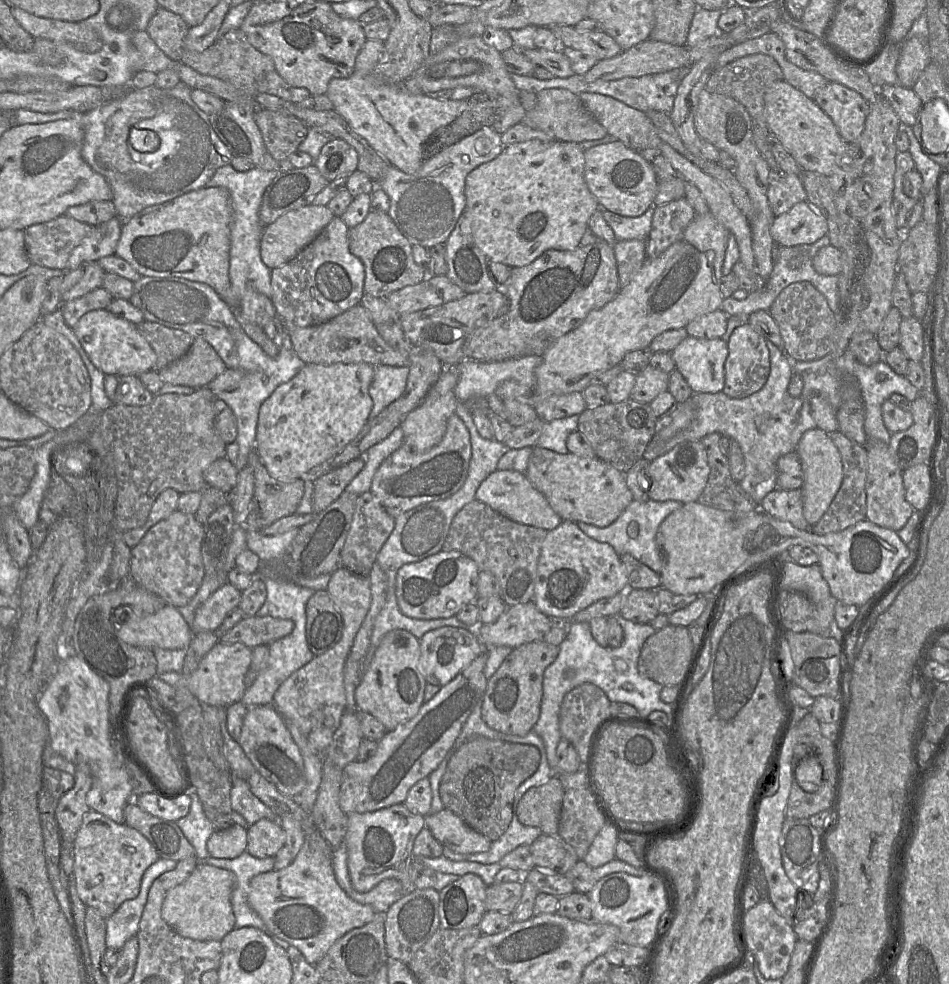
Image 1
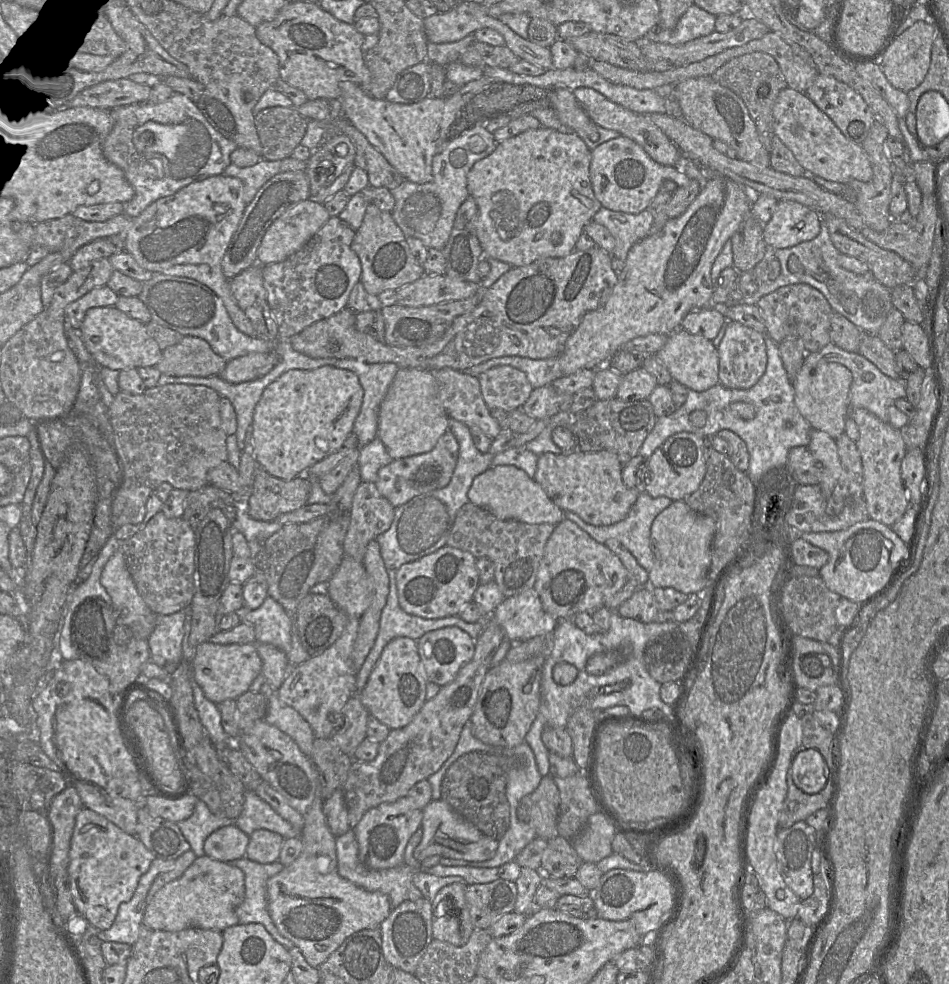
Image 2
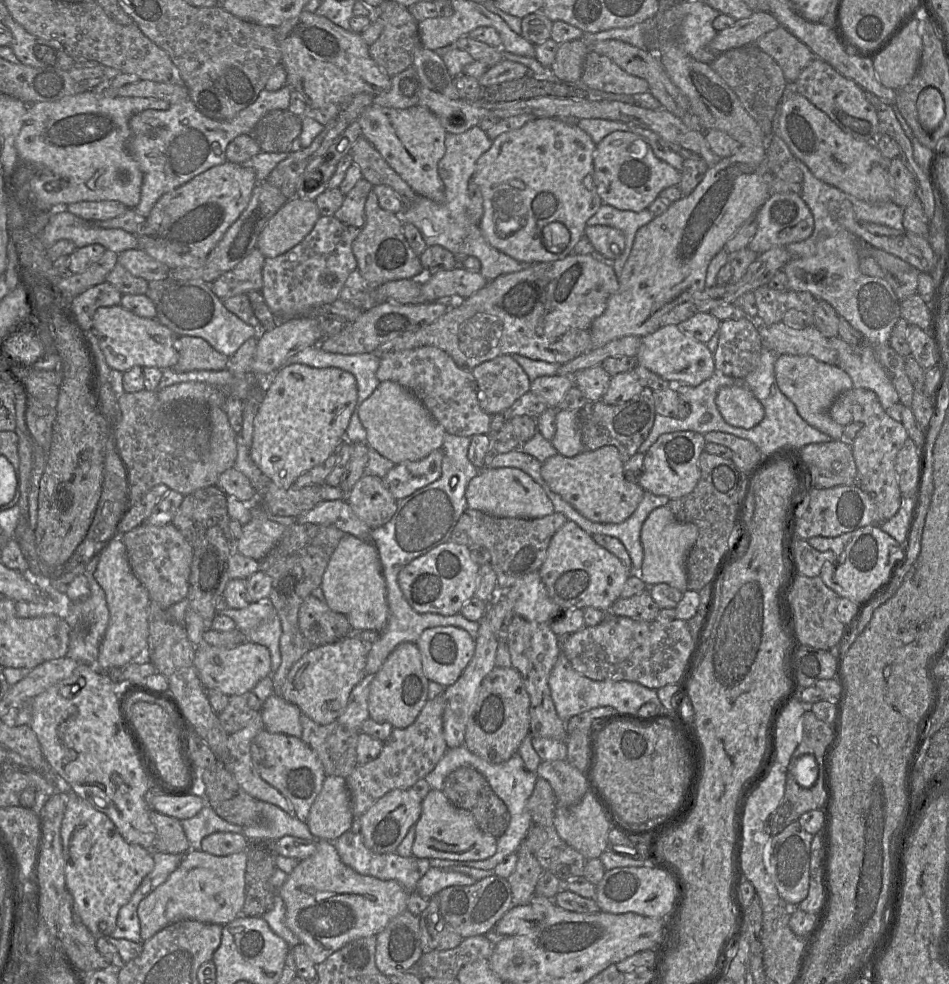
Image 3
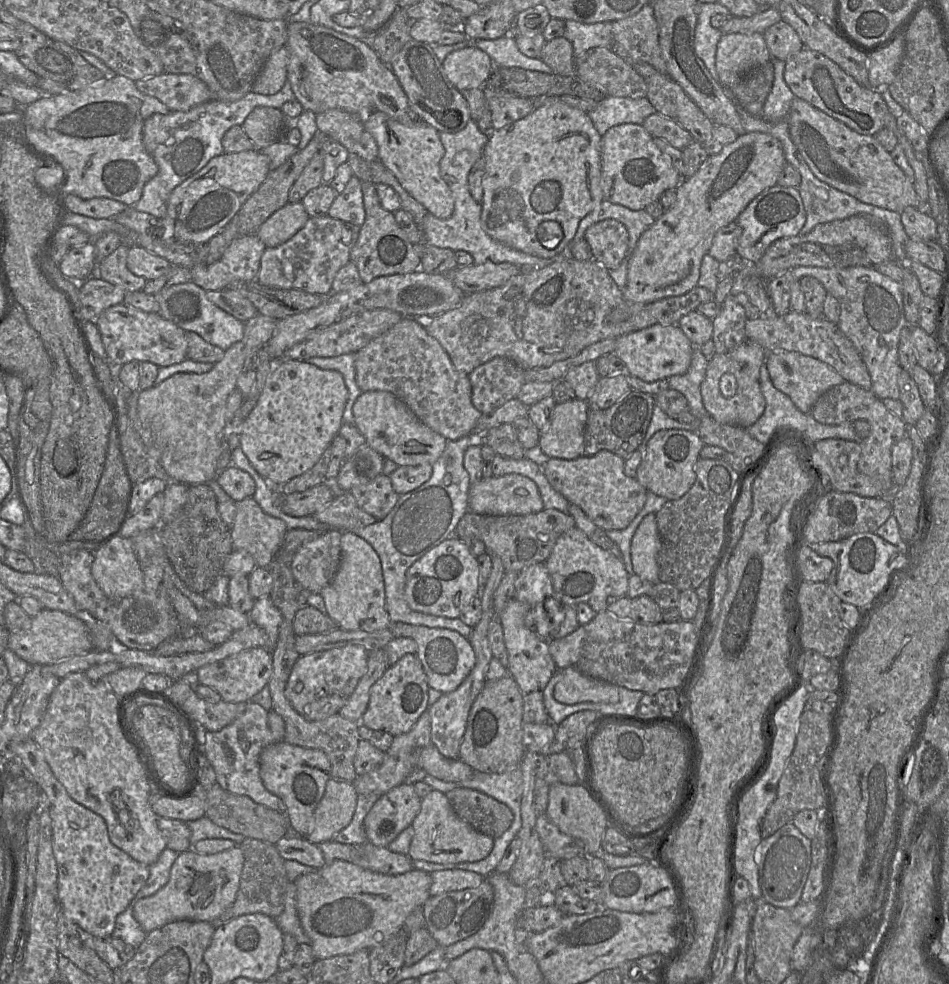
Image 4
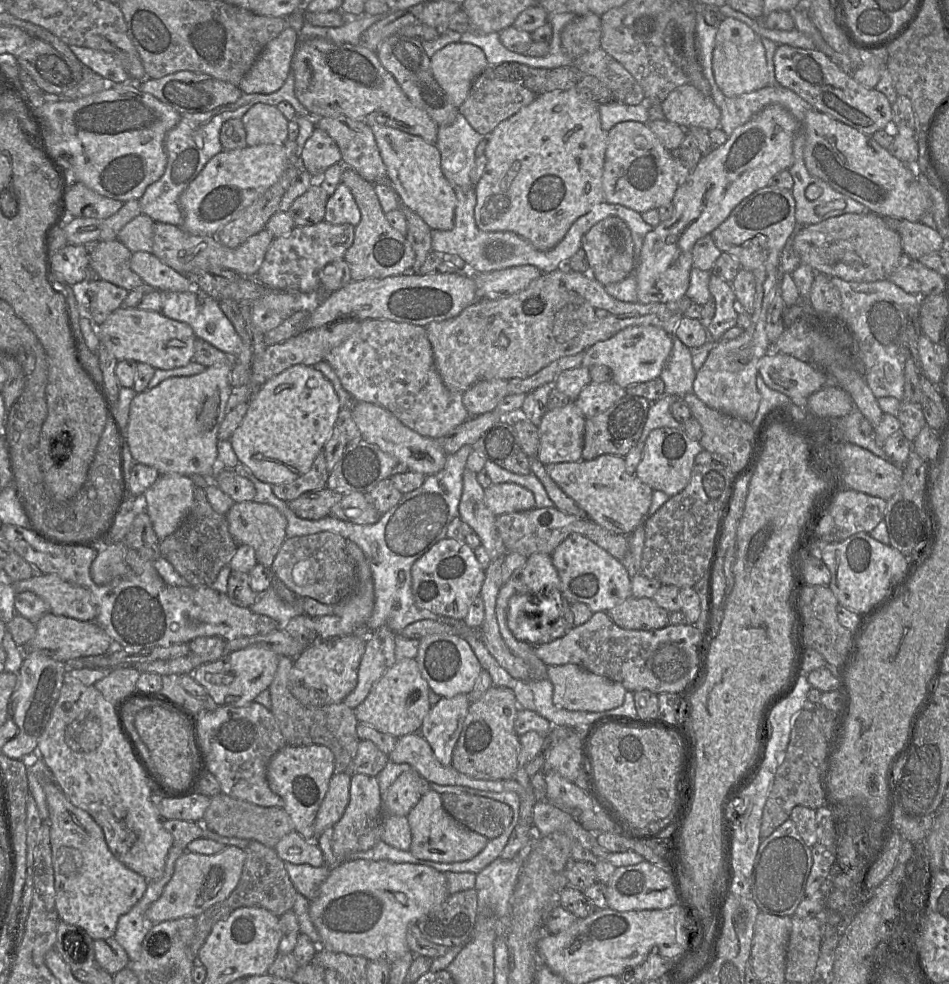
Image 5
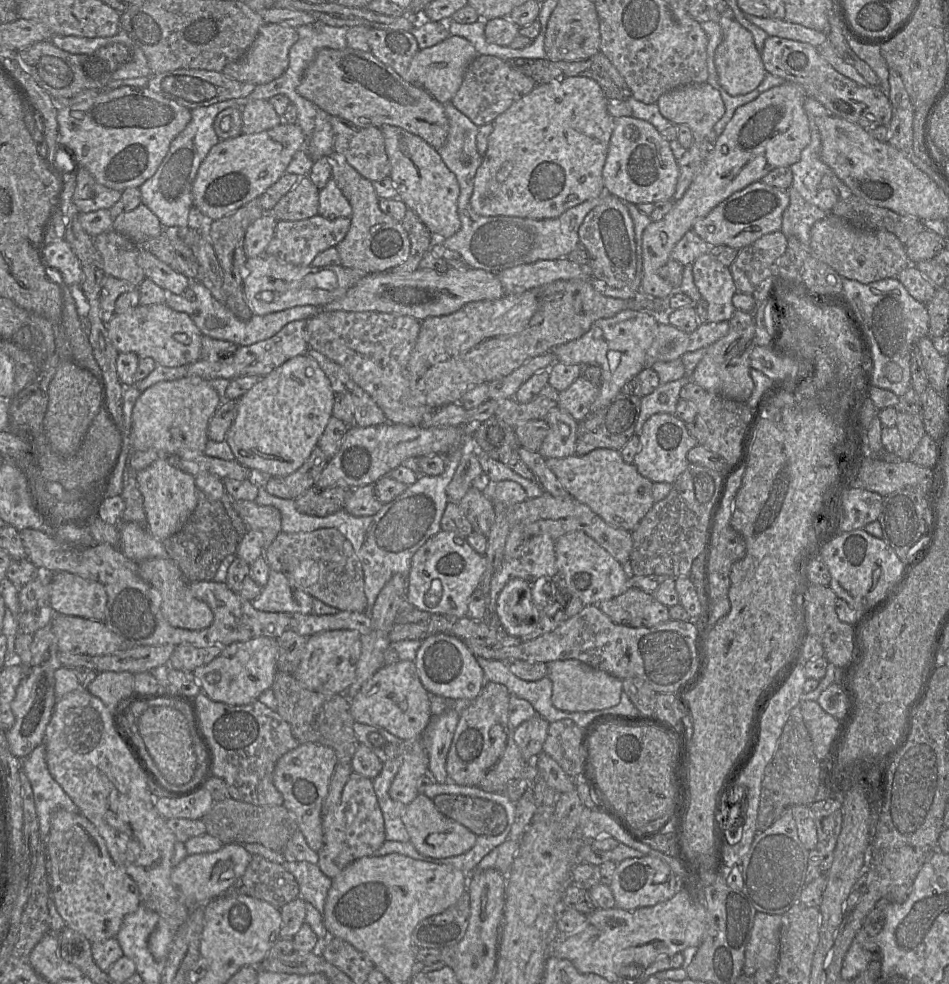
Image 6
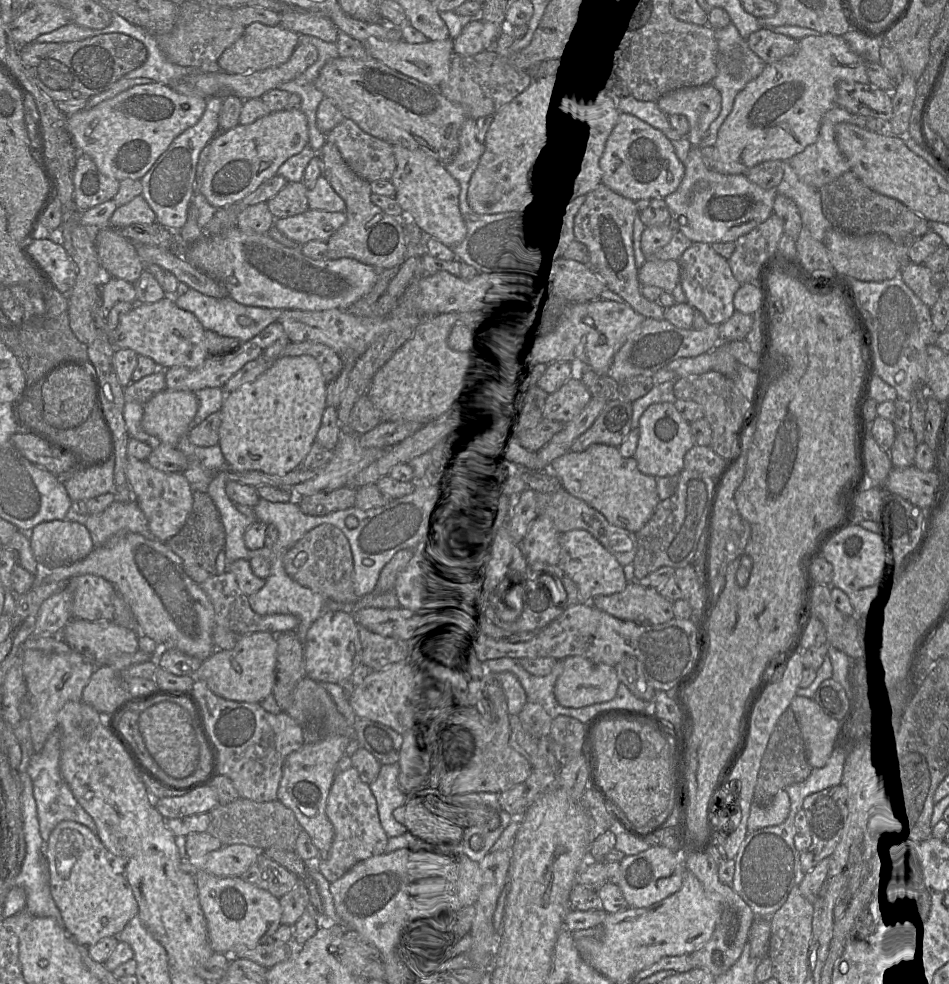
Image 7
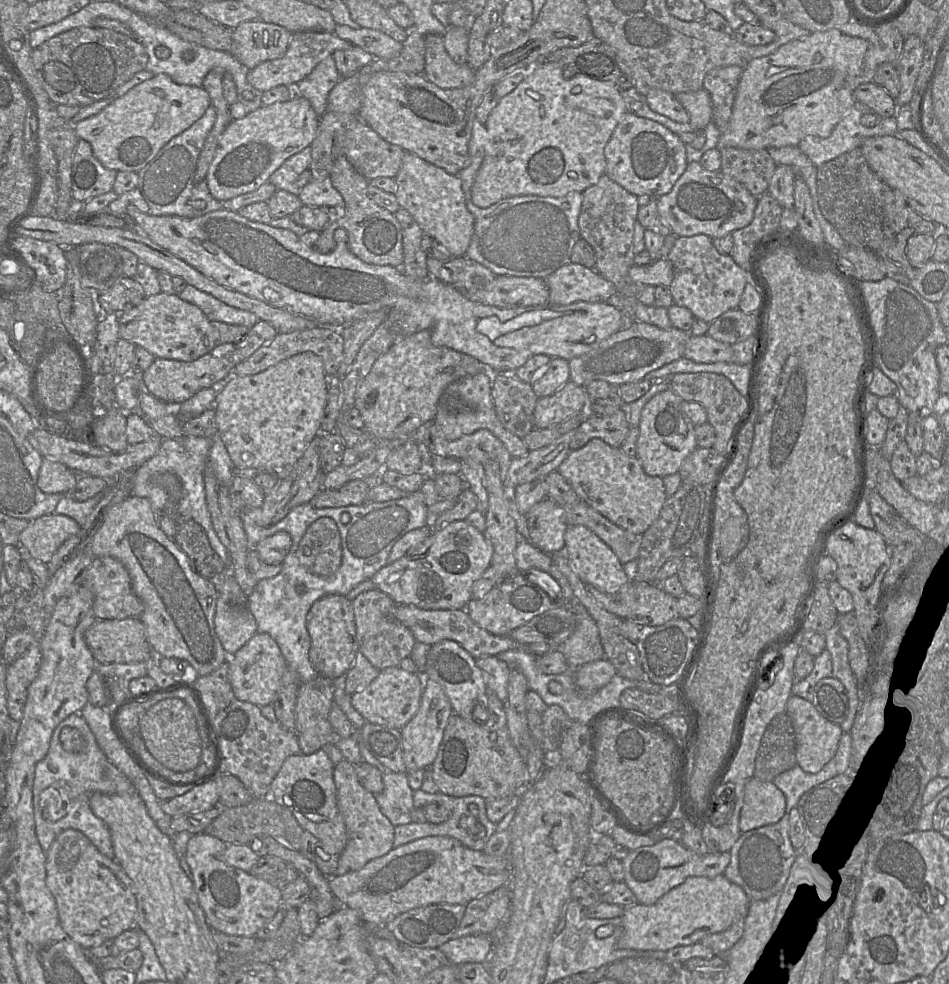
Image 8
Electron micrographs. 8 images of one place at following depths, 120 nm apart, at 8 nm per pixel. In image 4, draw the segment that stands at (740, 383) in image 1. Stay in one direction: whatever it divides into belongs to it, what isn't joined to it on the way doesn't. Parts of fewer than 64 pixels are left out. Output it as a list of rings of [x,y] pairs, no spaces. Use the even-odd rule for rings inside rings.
[[[733,294],[728,295],[720,306],[720,311],[715,318],[712,319],[715,353],[727,353],[747,340],[745,334],[745,324],[747,317],[742,305],[738,304]]]

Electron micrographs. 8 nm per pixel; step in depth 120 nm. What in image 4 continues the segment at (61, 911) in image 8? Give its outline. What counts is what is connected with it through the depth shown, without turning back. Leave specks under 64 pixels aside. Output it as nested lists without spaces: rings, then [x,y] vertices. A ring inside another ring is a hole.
[[[31,738],[23,742],[11,742],[10,750],[15,754],[24,771],[38,785],[44,805],[52,820],[52,848],[58,870],[58,896],[65,916],[95,938],[112,936],[116,918],[129,906],[150,875],[150,866],[132,859],[117,848],[109,839],[105,820],[90,809],[74,801],[65,787],[57,780],[49,767],[43,751]]]

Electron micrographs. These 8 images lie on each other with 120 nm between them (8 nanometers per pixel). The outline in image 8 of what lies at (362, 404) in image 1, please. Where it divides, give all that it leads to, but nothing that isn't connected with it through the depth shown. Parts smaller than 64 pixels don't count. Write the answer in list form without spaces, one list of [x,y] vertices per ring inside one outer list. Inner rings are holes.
[[[313,352],[296,354],[255,375],[231,375],[222,385],[218,387],[218,393],[213,408],[216,413],[218,434],[227,449],[234,469],[254,468],[266,472],[291,470],[295,466],[296,462],[302,457],[310,442],[321,433],[321,422],[327,402],[329,384],[330,379],[325,373],[323,360],[320,356],[314,354]]]

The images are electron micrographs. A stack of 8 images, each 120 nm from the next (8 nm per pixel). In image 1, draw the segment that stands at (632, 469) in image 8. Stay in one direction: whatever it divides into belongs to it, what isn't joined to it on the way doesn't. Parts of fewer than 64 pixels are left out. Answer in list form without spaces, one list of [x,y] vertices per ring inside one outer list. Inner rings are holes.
[[[533,447],[525,473],[562,520],[583,522],[599,528],[611,525],[633,501],[625,474],[603,460],[572,453],[559,454],[546,448]]]

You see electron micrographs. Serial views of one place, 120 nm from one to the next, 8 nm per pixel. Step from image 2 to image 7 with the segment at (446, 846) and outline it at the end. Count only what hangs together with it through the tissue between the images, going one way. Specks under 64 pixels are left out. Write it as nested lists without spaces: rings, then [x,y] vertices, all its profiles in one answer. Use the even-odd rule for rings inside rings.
[[[416,793],[416,798],[413,798],[411,802],[394,807],[394,815],[406,823],[409,830],[417,833],[429,843],[453,843],[461,832],[461,827],[455,823],[438,817],[429,805],[429,802],[420,799],[418,793]]]

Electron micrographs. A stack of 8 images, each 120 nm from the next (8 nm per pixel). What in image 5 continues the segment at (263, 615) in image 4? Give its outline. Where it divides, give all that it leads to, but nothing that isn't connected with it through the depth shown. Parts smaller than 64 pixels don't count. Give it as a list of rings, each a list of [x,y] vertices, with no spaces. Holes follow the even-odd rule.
[[[272,587],[258,595],[255,603],[250,607],[251,611],[274,619],[279,629],[285,630],[285,626],[295,616],[304,614],[302,599],[295,604],[282,601]]]

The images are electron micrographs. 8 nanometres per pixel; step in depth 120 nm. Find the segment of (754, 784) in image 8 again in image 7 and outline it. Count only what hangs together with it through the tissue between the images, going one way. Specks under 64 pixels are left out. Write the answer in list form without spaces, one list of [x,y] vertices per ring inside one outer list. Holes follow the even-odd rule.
[[[779,790],[767,806],[759,806],[753,801],[747,822],[748,833],[764,827],[780,825],[788,817],[789,811],[790,798],[785,790]]]

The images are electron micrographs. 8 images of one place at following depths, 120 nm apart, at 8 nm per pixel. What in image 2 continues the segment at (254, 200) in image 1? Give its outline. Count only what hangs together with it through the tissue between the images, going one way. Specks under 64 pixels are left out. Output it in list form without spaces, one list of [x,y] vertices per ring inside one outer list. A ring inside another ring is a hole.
[[[262,158],[255,165],[245,168],[230,164],[222,174],[238,178],[242,181],[244,186],[244,200],[248,204],[269,179],[280,173],[280,166],[280,160],[268,161]]]

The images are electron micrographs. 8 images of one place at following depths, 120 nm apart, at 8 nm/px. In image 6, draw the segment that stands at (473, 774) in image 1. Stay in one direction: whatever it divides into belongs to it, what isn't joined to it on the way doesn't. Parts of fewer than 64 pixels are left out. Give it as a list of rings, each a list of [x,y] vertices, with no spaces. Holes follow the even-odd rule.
[[[438,794],[432,800],[442,814],[457,821],[476,835],[498,835],[507,825],[506,811],[495,801],[462,794]]]

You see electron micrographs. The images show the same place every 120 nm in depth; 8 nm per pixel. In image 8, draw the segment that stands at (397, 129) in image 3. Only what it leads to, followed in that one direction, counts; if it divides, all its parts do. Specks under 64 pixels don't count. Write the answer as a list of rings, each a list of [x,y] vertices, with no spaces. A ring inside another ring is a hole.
[[[405,152],[395,181],[394,195],[425,234],[430,235],[452,257],[464,256],[474,232],[474,216],[467,209],[461,179],[413,153]]]

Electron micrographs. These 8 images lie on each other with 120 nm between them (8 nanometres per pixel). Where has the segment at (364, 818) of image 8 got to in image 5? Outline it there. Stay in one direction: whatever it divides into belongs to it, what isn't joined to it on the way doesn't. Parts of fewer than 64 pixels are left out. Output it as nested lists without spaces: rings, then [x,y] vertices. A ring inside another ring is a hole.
[[[360,773],[352,774],[350,799],[343,816],[317,837],[324,865],[333,868],[347,860],[353,853],[373,847],[381,839],[382,824],[383,806],[377,778]]]

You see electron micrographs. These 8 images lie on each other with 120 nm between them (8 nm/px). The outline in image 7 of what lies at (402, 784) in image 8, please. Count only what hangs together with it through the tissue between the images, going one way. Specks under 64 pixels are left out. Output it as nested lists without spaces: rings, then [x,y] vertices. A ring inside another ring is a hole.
[[[399,763],[382,764],[377,779],[370,784],[384,829],[389,835],[409,830],[406,823],[395,817],[394,807],[407,804],[416,795],[405,793],[399,785]]]

